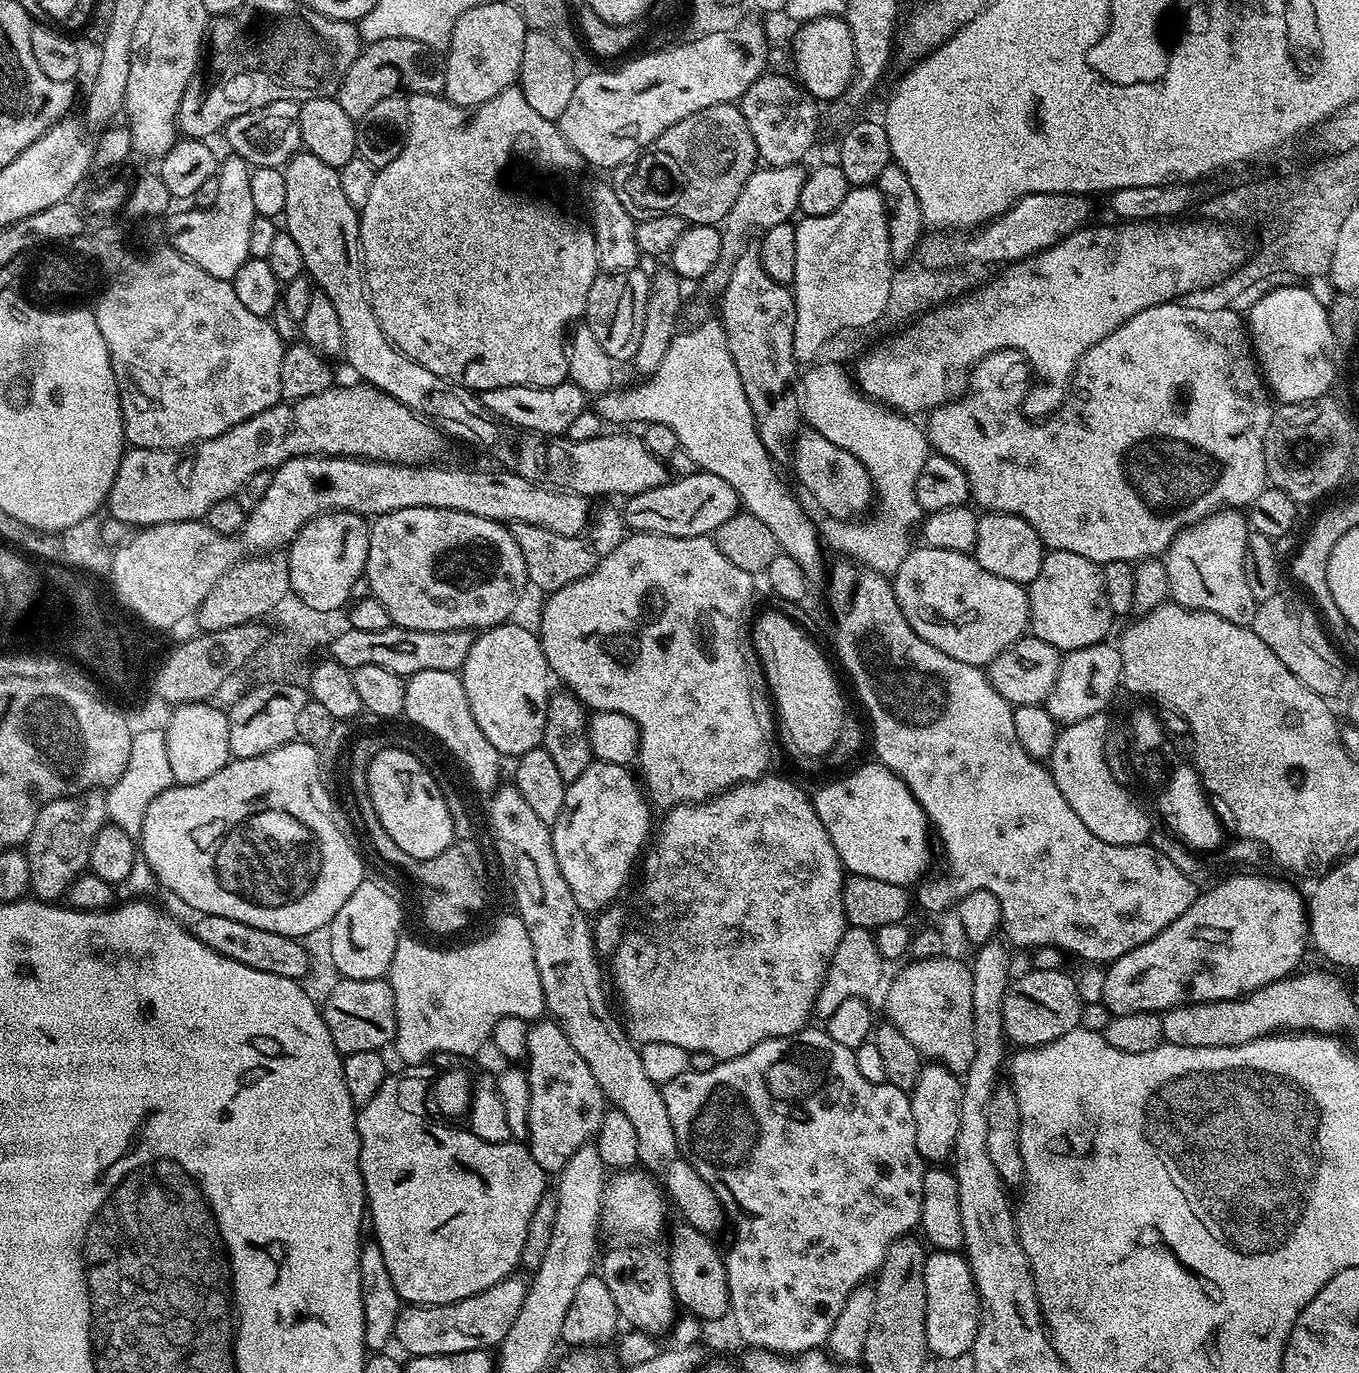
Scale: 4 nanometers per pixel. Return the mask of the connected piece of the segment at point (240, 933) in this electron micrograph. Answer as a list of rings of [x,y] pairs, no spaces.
[[[218,914],[197,915],[196,921],[190,924],[190,930],[204,946],[210,946],[218,954],[226,958],[234,958],[234,962],[242,962],[242,966],[250,966],[254,970],[266,970],[266,974],[278,974],[282,978],[303,981],[308,972],[308,952],[299,939],[274,934],[270,930],[258,930],[258,926],[246,926],[246,922],[234,922],[234,918],[218,918]]]

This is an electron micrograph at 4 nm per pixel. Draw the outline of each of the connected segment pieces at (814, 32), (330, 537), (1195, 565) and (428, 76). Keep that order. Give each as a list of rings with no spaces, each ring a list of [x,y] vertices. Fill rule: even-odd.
[[[819,16],[803,21],[797,28],[800,29],[792,40],[792,56],[796,59],[795,75],[799,83],[817,101],[839,100],[840,95],[850,86],[854,70],[854,42],[847,19],[840,16]]]
[[[323,512],[311,520],[296,535],[286,552],[290,592],[311,609],[344,608],[353,599],[352,587],[356,579],[365,575],[368,566],[369,527],[369,521],[356,512]]]
[[[1221,508],[1220,511],[1205,516],[1191,528],[1183,528],[1182,531],[1177,532],[1162,557],[1166,566],[1171,603],[1180,604],[1183,608],[1213,612],[1218,614],[1218,618],[1226,618],[1226,622],[1251,625],[1258,601],[1254,598],[1254,594],[1250,594],[1250,586],[1246,586],[1244,559],[1249,531],[1243,511],[1235,508]]]
[[[386,38],[361,47],[358,58],[346,70],[340,83],[338,99],[342,110],[358,121],[382,98],[418,92],[443,93],[444,65],[441,57],[414,38]]]

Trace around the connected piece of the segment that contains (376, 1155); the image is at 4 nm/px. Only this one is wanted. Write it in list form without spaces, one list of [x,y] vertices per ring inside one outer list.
[[[414,1064],[411,1066],[404,1066],[399,1069],[401,1072],[393,1071],[384,1081],[382,1086],[378,1086],[378,1094],[374,1094],[374,1098],[370,1098],[370,1102],[366,1102],[356,1113],[356,1129],[360,1135],[360,1173],[364,1179],[364,1195],[366,1197],[366,1212],[370,1217],[370,1228],[376,1231],[374,1236],[374,1243],[382,1250],[382,1258],[386,1261],[386,1270],[390,1270],[390,1278],[394,1281],[394,1290],[398,1290],[401,1301],[405,1305],[411,1306],[414,1304],[453,1304],[459,1300],[465,1300],[471,1296],[476,1296],[482,1290],[486,1290],[490,1286],[494,1286],[499,1280],[505,1280],[507,1276],[513,1275],[517,1271],[520,1264],[520,1255],[524,1249],[526,1242],[526,1230],[530,1226],[530,1218],[534,1218],[534,1210],[538,1210],[538,1202],[546,1195],[546,1188],[544,1188],[544,1180],[546,1174],[542,1170],[542,1166],[538,1166],[538,1162],[534,1162],[534,1158],[530,1154],[530,1150],[523,1143],[509,1142],[506,1144],[495,1144],[494,1142],[482,1142],[482,1138],[478,1138],[467,1127],[451,1128],[452,1124],[448,1122],[441,1122],[439,1119],[433,1118],[425,1109],[425,1100],[427,1098],[429,1085],[426,1081],[429,1079],[428,1068],[422,1064]]]

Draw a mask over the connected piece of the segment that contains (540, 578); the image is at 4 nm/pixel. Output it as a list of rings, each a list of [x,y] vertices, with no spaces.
[[[604,508],[597,516],[595,513],[588,527],[576,536],[554,534],[550,530],[526,522],[512,524],[510,531],[514,542],[518,542],[518,550],[522,550],[528,584],[541,588],[544,594],[551,594],[593,572],[598,562],[602,562],[602,558],[606,558],[606,554],[610,554],[610,550],[614,550],[624,540],[626,525],[623,515],[617,509],[615,512],[612,508]]]

